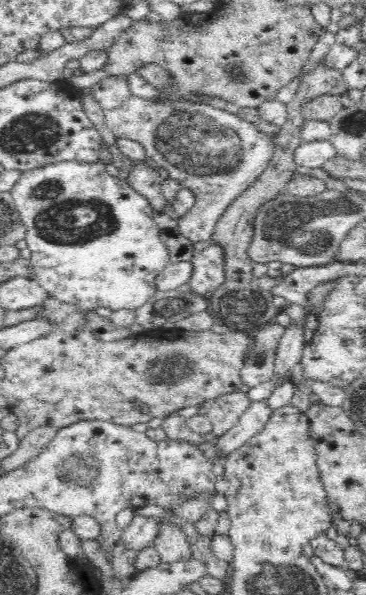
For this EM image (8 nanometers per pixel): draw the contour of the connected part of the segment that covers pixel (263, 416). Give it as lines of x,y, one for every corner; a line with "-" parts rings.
268,399
251,401
238,423
216,439
218,448
228,455
236,451
238,446
248,441
266,425
272,413

